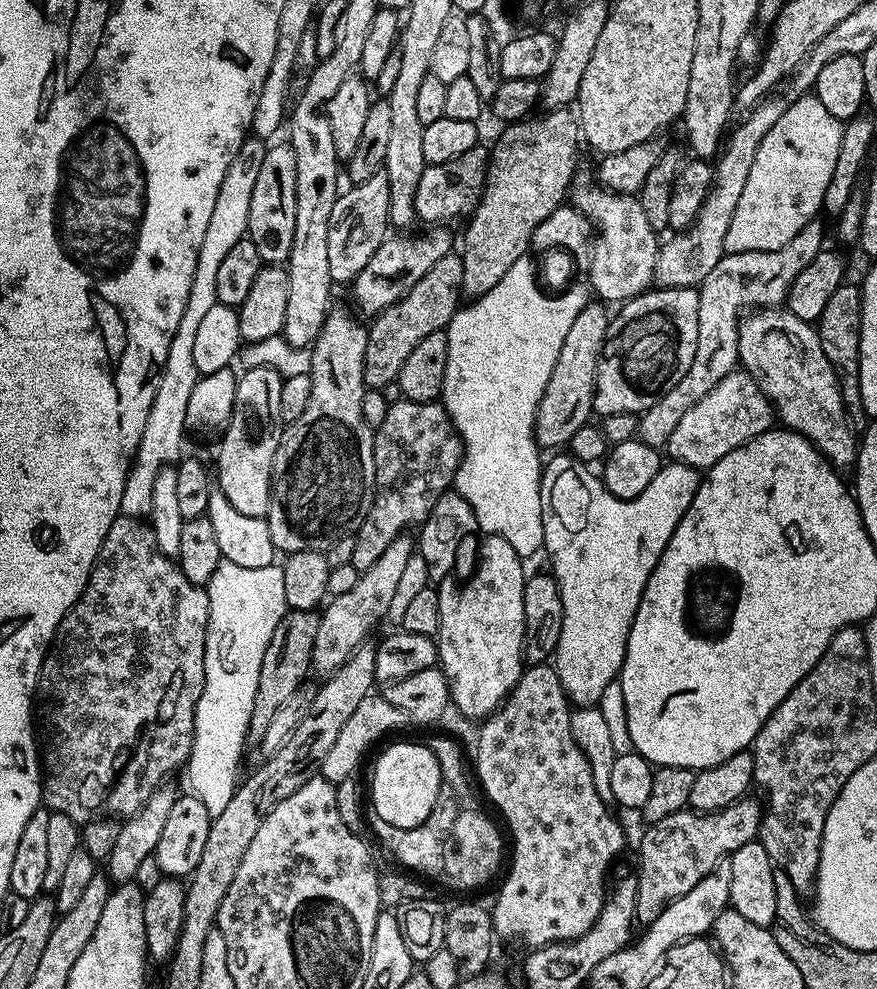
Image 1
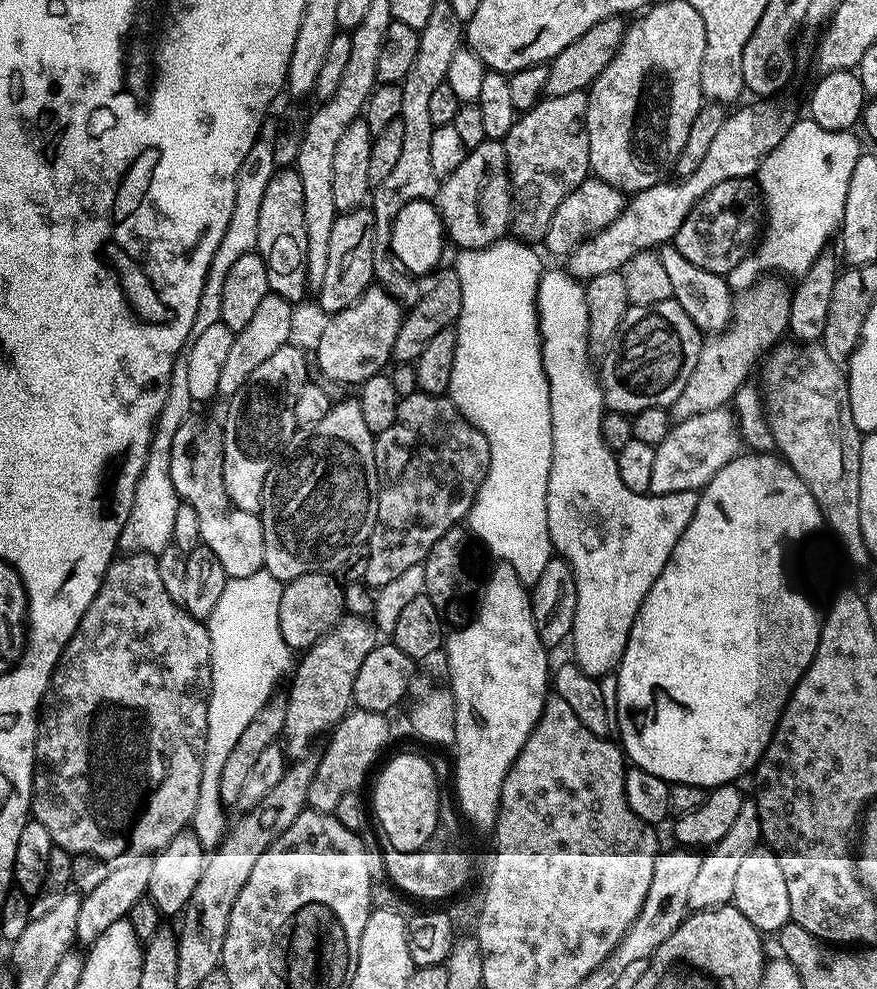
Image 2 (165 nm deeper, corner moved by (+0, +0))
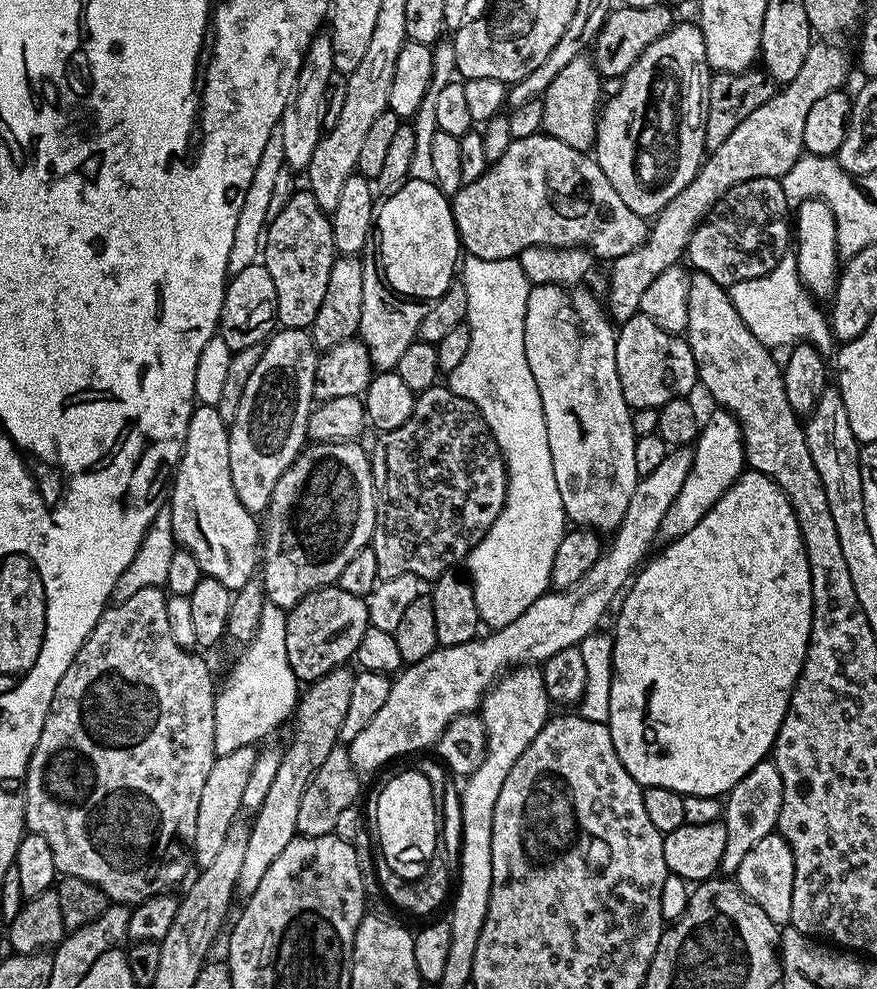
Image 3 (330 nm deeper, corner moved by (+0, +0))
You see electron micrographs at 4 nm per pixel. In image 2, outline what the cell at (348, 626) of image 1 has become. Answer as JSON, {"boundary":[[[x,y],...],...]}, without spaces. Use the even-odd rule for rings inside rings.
{"boundary":[[[345,615],[320,641],[308,647],[301,660],[299,657],[290,676],[292,685],[286,689],[288,701],[282,744],[289,757],[304,755],[320,735],[323,737],[348,715],[354,704],[354,678],[358,678],[366,654],[374,650],[377,642],[378,632],[371,619]]]}

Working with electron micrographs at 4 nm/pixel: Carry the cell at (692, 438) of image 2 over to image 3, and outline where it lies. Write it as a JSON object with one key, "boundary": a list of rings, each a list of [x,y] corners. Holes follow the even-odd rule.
{"boundary":[[[673,448],[662,458],[662,463],[645,476],[639,477],[631,485],[632,493],[630,502],[626,506],[626,514],[620,525],[611,535],[612,545],[607,545],[606,551],[600,555],[598,562],[590,566],[589,572],[582,574],[574,586],[561,590],[549,590],[535,600],[514,622],[506,626],[481,634],[470,642],[462,642],[462,646],[450,646],[442,648],[437,646],[429,656],[422,658],[422,662],[409,664],[392,680],[390,694],[386,697],[386,703],[378,710],[370,726],[358,734],[348,745],[348,756],[352,759],[353,768],[361,773],[372,772],[407,752],[420,752],[423,748],[431,749],[436,739],[450,726],[454,718],[458,718],[467,712],[476,712],[480,707],[485,692],[504,675],[505,672],[517,666],[536,666],[548,660],[558,650],[575,648],[583,642],[587,636],[601,627],[600,619],[608,612],[612,599],[619,597],[629,587],[630,581],[637,575],[638,569],[645,563],[646,557],[653,551],[652,539],[655,541],[660,534],[662,518],[666,518],[666,510],[674,506],[674,498],[682,490],[682,482],[690,474],[692,465],[692,448]]]}

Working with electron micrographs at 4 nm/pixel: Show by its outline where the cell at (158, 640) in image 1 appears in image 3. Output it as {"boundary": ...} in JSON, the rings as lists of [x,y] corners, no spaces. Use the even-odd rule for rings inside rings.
{"boundary":[[[163,587],[147,588],[146,590],[138,590],[138,594],[126,598],[126,602],[121,604],[112,604],[105,608],[104,612],[98,618],[98,622],[94,626],[94,630],[86,638],[86,642],[78,650],[78,654],[74,658],[74,662],[70,662],[70,666],[66,670],[66,674],[62,674],[62,682],[58,682],[58,686],[54,690],[54,698],[50,702],[50,710],[46,714],[46,722],[42,726],[42,734],[38,738],[38,746],[34,746],[34,754],[28,763],[28,773],[24,779],[24,822],[27,831],[34,836],[46,838],[46,842],[50,845],[50,854],[54,854],[54,866],[57,873],[64,876],[73,876],[74,878],[82,878],[86,882],[96,884],[98,890],[102,890],[108,895],[109,901],[114,904],[126,904],[135,906],[144,900],[148,900],[151,896],[158,896],[169,891],[171,884],[176,884],[188,872],[188,867],[193,867],[194,853],[192,843],[194,842],[194,822],[198,818],[198,802],[202,795],[202,786],[206,783],[206,777],[210,775],[210,766],[217,758],[216,747],[214,746],[214,726],[216,725],[216,694],[217,685],[212,685],[212,672],[208,669],[208,664],[195,651],[178,646],[178,642],[174,642],[174,634],[170,634],[170,621],[166,618],[166,606],[168,605],[168,596]]]}

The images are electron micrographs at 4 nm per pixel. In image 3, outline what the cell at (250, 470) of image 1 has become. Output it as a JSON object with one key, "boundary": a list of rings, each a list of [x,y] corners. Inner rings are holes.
{"boundary":[[[280,328],[271,333],[270,339],[263,345],[258,366],[254,366],[254,374],[250,374],[250,382],[246,382],[246,390],[242,390],[242,402],[238,402],[238,414],[230,422],[228,430],[228,441],[230,442],[230,478],[234,478],[234,494],[238,494],[238,502],[246,506],[246,510],[253,514],[264,514],[268,511],[268,504],[274,494],[274,486],[278,478],[282,478],[284,471],[294,462],[294,458],[305,447],[308,440],[308,416],[314,407],[314,397],[316,395],[316,362],[318,359],[318,349],[313,342],[311,335],[303,328]]]}

